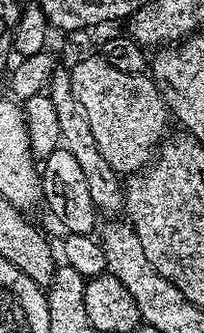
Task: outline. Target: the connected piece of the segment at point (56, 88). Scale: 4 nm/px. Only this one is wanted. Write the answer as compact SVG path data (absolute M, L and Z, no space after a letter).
M58 67L53 70L53 77L49 81L47 92L51 103L55 103L56 113L59 114L61 144L64 149L71 151L71 155L75 155L79 168L83 170L83 176L87 179L87 187L91 190L91 203L95 203L95 207L102 214L120 214L125 207L125 191L122 178L113 170L111 163L107 163L107 159L103 159L99 147L95 147L95 135L91 135L91 123L87 119L79 99L75 99L75 91L68 68Z

